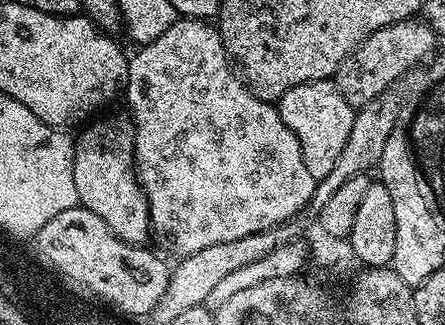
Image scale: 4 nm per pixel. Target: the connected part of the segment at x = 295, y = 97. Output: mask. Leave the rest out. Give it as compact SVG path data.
M317 80L297 84L297 88L289 88L277 100L277 109L281 120L297 136L297 144L301 144L301 156L305 160L305 168L309 168L309 176L317 180L329 176L337 156L345 149L349 131L353 129L356 107L348 104L345 96L336 88L334 81Z

